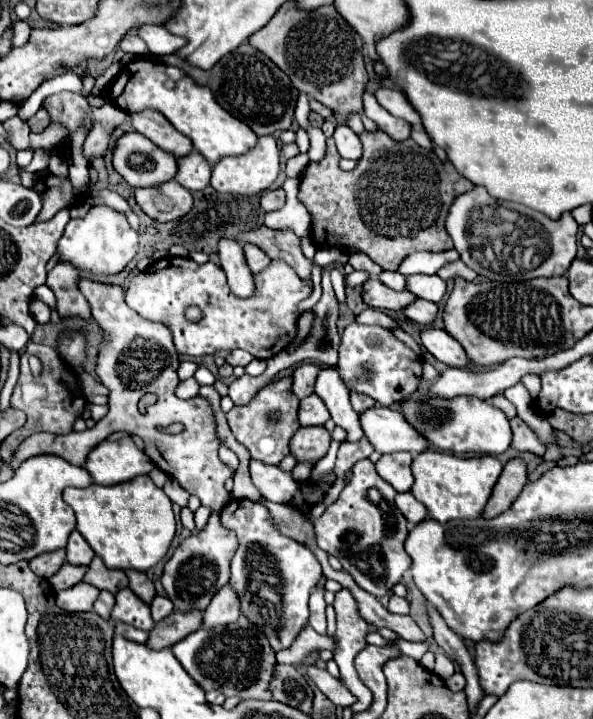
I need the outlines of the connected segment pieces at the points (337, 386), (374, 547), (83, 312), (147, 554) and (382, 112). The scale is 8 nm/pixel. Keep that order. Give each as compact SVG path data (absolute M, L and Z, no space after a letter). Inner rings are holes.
M324 367L316 377L314 393L326 403L332 421L348 431L348 441L358 441L364 437L364 431L360 427L358 413L350 407L350 391L344 387L338 371L334 367Z
M362 459L352 467L352 477L340 497L326 507L320 519L314 521L318 547L340 559L342 569L348 571L354 581L374 597L388 595L392 587L400 583L404 571L410 569L410 555L404 551L408 523L394 505L394 497L394 487L380 479L374 463L370 459ZM370 489L380 493L380 503L372 503L368 495Z
M58 263L56 269L48 273L46 285L54 291L58 299L58 315L60 319L68 317L80 317L86 323L90 323L90 305L84 299L84 295L78 289L80 275L70 263Z
M140 475L132 481L118 485L96 485L86 489L64 489L64 501L74 509L78 531L90 543L94 553L104 559L110 569L136 569L148 571L168 551L176 533L176 517L172 501L162 489L158 489L148 475Z
M364 91L364 113L382 129L386 131L394 141L404 141L406 137L410 137L410 129L412 125L406 123L404 119L398 119L394 115L390 115L374 97L374 93Z

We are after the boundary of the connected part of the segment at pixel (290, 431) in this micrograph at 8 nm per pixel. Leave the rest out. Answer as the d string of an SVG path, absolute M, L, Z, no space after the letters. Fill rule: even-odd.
M290 377L280 379L276 383L268 383L258 391L258 395L254 395L254 399L248 405L232 407L232 411L226 413L228 425L234 437L238 439L238 443L242 443L254 459L260 459L262 463L268 463L268 465L278 465L286 455L290 455L288 443L292 435L300 429L300 423L298 423L300 401L290 391L290 387L292 387Z

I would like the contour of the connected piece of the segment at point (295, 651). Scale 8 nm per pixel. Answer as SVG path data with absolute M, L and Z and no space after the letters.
M310 625L304 629L306 635L300 635L296 639L296 643L286 649L286 651L278 651L276 653L276 661L278 663L290 663L290 665L298 665L298 661L312 649L334 649L334 641L332 637L324 637L324 635L318 635Z

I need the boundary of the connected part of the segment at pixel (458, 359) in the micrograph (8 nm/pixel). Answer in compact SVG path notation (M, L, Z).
M424 327L420 331L422 345L426 347L428 353L432 353L438 361L446 363L448 367L470 367L472 363L468 361L464 349L456 339L452 339L444 329L436 327Z

